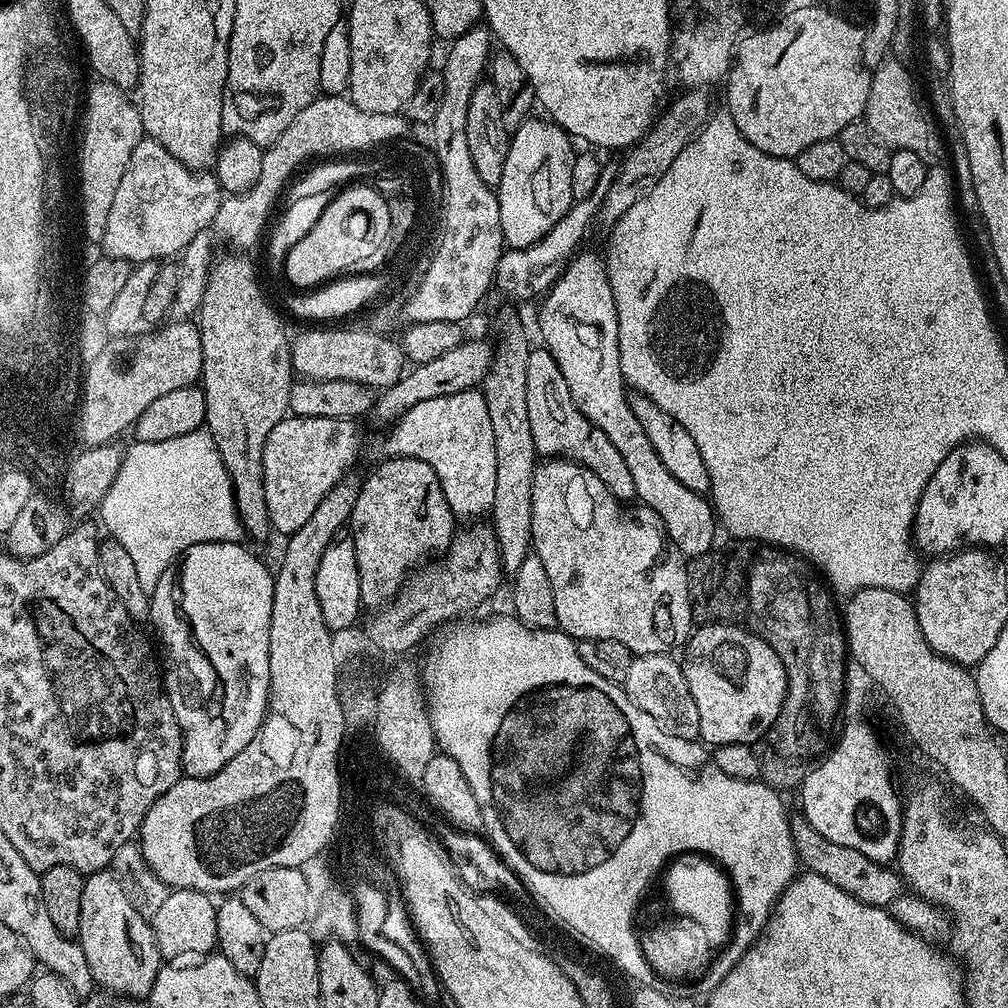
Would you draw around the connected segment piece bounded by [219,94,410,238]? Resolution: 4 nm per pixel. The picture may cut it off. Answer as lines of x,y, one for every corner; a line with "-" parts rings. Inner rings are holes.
317,95
310,106
306,106
306,110
302,110
298,118
290,122
290,126
286,126
284,133
264,148
262,174
258,174
258,182
254,182
252,189
243,196
229,195
221,203
219,228
226,230
229,238
258,235
264,228
264,211
279,198
284,183
307,156
328,158
333,155
331,152
360,154
364,152
363,148
384,146
390,142
387,140
407,137
410,124
402,117
400,114
370,114
366,110
358,110
358,106
354,106
351,99
344,96

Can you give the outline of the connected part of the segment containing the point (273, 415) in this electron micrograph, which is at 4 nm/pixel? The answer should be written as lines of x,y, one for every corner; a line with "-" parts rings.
242,256
219,257
209,269
198,313
198,327
203,338
203,374
200,382
207,402
205,425
215,439
228,475
232,477
236,508
245,531
260,540
272,530
265,500
265,442
274,426
288,414
289,392
294,383
290,335
281,316
266,298
253,264

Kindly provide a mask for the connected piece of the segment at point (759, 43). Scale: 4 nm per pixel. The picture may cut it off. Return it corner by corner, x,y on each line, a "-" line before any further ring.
823,10
799,11
788,15
780,20
780,26
776,28
775,32
767,31
764,36
756,36
756,40
748,37
748,44
744,44
744,52
736,53
740,55
740,65
736,68
736,72
731,72
726,77
726,85
728,84
726,111
734,118
734,126
738,126
740,133
751,144
758,146
758,150
766,154
795,158
798,154
802,154
802,150
806,150
806,146
814,146
814,142
839,137
843,128
850,126
865,115
872,78
869,69
864,67
864,37
852,31
852,28
848,28
847,24
832,19
832,16
824,15

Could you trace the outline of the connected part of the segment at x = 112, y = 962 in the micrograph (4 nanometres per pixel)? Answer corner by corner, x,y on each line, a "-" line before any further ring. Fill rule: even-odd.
111,870
93,872
85,879
78,943
82,946
82,954
86,954
92,979
101,989
115,992
117,996
133,998
144,998
151,992
162,967
160,947
156,945
151,923
142,914
138,914
134,902
130,902
126,890
122,888
122,882

